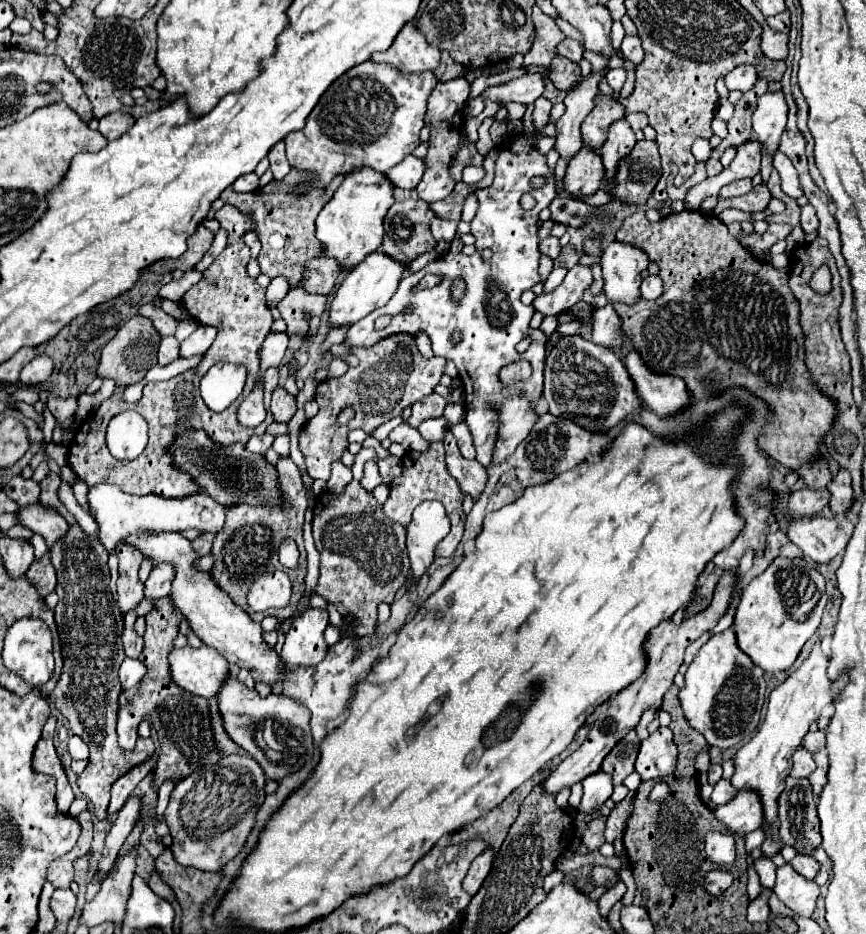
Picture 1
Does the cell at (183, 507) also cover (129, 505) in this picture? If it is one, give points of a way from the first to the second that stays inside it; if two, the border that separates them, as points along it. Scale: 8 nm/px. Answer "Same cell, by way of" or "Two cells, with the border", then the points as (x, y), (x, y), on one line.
Same cell, by way of (152, 514)

